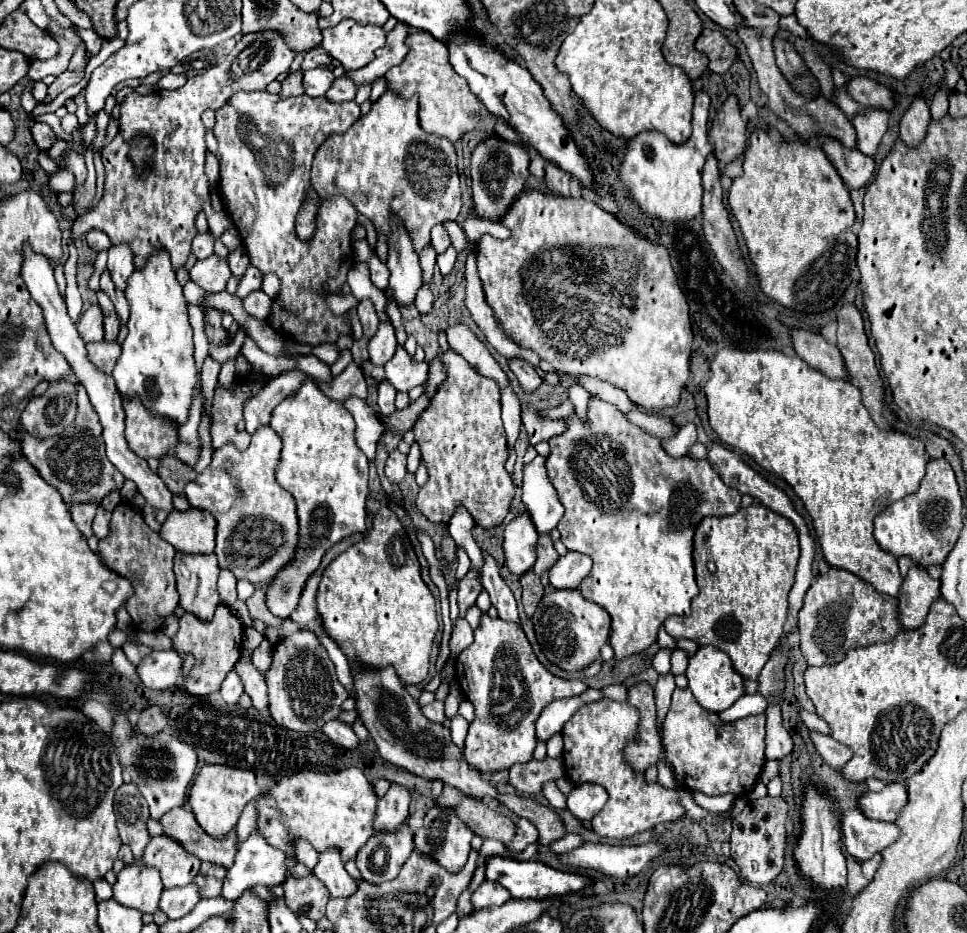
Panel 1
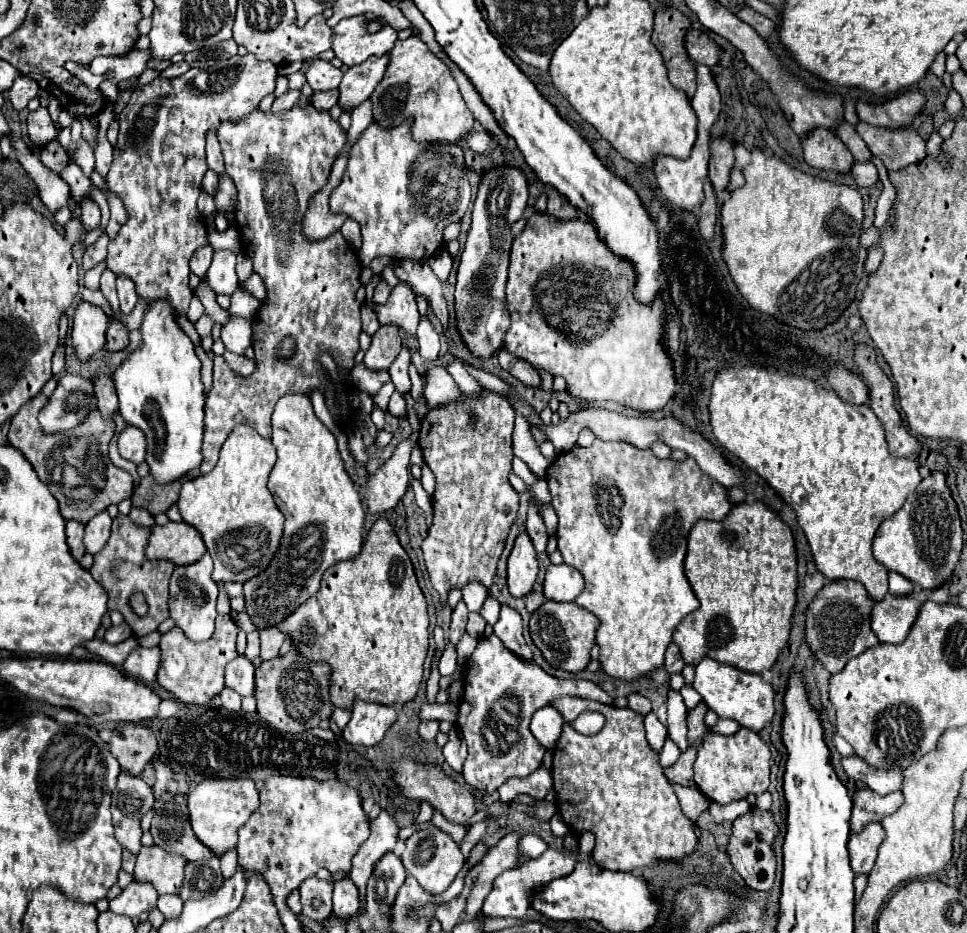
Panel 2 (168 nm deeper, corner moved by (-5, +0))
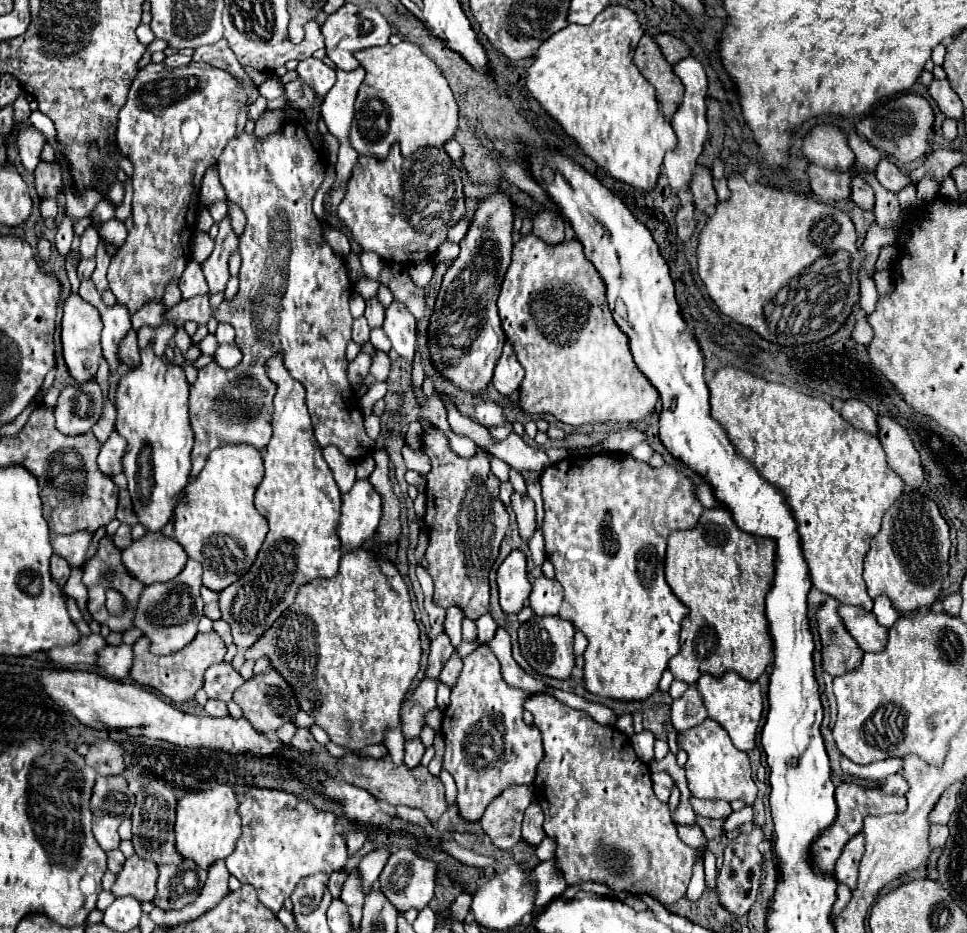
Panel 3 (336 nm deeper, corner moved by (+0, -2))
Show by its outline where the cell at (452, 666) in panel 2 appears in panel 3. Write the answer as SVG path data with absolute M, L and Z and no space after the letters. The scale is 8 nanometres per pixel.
M423 679L419 687L403 701L401 707L401 729L405 741L421 735L421 729L427 725L425 715L437 707L435 689L439 679Z

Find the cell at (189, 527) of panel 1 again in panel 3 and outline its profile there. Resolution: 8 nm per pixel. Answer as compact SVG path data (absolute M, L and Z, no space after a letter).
M147 533L121 551L125 569L141 583L165 583L181 573L187 563L183 547L163 533Z

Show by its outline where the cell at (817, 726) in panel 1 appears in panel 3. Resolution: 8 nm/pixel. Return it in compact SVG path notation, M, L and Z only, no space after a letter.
M847 757L841 759L841 769L849 775L855 777L863 777L863 779L885 779L893 773L903 773L903 759L885 759L885 761L877 761L871 765L855 765L853 761L849 761Z

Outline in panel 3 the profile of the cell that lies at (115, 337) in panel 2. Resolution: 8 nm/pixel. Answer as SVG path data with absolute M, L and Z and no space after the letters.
M129 331L127 337L121 341L119 347L119 359L121 363L125 363L129 369L139 365L139 347L137 347L137 333Z

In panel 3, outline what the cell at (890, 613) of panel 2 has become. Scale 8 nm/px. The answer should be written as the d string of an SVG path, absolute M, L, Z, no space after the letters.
M839 605L839 617L845 623L845 629L849 629L849 635L855 637L857 645L863 651L877 653L885 647L887 641L887 629L877 625L873 613L865 613L863 609L857 609L853 605Z

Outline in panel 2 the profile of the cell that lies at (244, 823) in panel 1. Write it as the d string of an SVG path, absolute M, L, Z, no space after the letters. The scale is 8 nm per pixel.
M230 849L228 853L220 855L220 869L222 869L224 879L228 879L230 875L234 875L236 867L238 867L238 851L236 849Z

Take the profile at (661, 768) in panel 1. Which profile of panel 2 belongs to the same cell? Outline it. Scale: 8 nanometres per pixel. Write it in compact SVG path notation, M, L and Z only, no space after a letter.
M672 783L672 787L674 787L674 793L680 799L684 815L690 817L692 821L696 821L698 815L708 809L710 799L706 799L706 795L702 795L702 791L698 791L698 789L686 789L686 787L678 785L678 783Z

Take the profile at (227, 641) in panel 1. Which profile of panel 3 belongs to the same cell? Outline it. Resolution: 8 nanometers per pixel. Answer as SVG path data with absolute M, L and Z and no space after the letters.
M215 631L199 633L185 649L171 653L171 655L163 655L163 657L157 657L149 651L147 637L139 637L133 643L133 669L129 671L129 677L145 687L153 687L155 691L169 697L173 703L185 703L185 701L193 699L195 693L201 689L205 669L213 663L221 663L225 651L227 651L225 643L219 639L219 635Z

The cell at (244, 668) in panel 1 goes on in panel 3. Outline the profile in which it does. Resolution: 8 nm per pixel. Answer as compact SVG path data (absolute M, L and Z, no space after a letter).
M217 663L205 671L203 691L207 693L209 699L221 699L227 703L231 701L235 689L241 687L241 683L243 679L229 663Z

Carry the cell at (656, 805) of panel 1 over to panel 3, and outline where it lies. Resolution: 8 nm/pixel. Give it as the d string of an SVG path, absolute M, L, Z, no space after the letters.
M539 693L539 695L531 695L525 699L525 709L533 713L533 725L543 733L543 745L545 745L545 757L543 761L539 763L537 767L537 777L533 781L533 787L535 787L535 801L541 805L543 813L545 813L545 823L543 823L543 829L545 829L545 835L555 839L557 843L557 857L555 857L555 863L557 863L557 869L561 871L561 875L565 877L567 885L577 885L579 881L593 881L593 883L603 883L603 885L609 885L615 893L621 893L621 891L627 891L631 895L651 895L653 899L657 899L661 905L669 905L669 903L675 903L679 901L685 891L687 891L687 885L689 885L689 879L691 879L691 871L693 871L693 865L699 857L703 857L705 853L705 847L699 847L699 849L691 849L689 845L685 845L679 837L677 837L677 829L669 817L669 805L667 803L661 803L655 793L653 793L653 787L651 787L651 771L649 767L635 755L631 743L627 741L627 737L617 731L615 727L603 727L599 723L595 723L587 713L583 711L577 711L577 709L571 709L567 707L565 703L557 701L555 697L547 695L547 693Z

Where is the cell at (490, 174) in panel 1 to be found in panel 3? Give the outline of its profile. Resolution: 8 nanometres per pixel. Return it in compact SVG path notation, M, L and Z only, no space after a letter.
M497 191L495 197L479 203L473 223L459 245L461 253L447 267L435 309L429 317L427 343L431 361L443 379L465 393L483 393L491 383L505 341L495 305L513 249L513 205L505 193Z

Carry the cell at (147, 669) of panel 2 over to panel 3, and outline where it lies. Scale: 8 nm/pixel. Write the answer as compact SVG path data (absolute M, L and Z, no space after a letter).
M105 645L97 653L97 665L113 679L125 679L133 663L133 651L129 645Z

